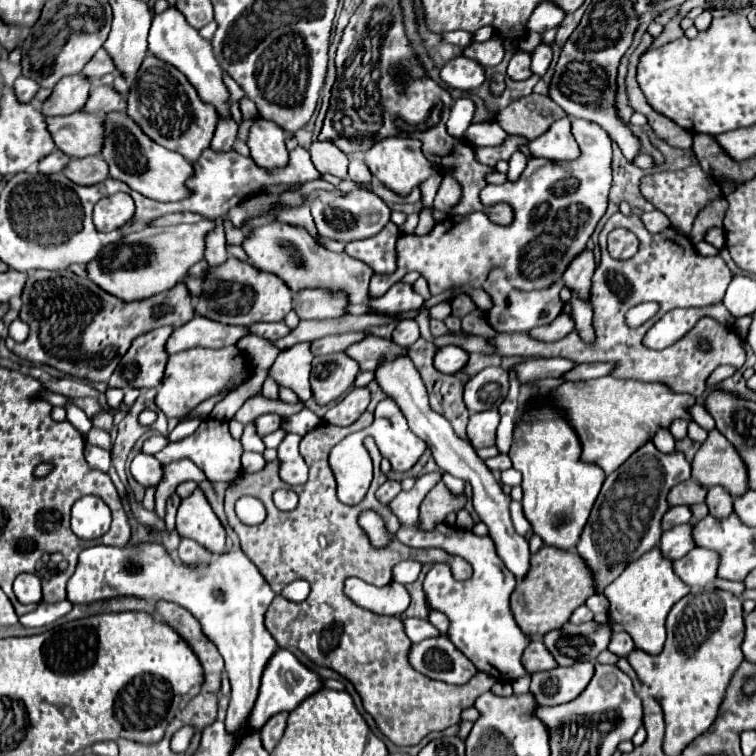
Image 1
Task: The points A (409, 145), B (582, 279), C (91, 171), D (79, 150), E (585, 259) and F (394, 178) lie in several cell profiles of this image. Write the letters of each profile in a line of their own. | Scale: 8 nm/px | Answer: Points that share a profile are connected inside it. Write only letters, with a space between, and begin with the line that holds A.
A F
B E
C
D

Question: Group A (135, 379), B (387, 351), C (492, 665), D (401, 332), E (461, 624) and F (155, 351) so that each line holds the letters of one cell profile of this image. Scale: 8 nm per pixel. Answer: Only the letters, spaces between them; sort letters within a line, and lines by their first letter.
A F
B
C E
D

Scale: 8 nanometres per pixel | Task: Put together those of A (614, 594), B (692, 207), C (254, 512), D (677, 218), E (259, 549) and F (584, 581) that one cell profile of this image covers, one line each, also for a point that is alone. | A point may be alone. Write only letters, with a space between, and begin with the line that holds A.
A
B D
C
E
F

